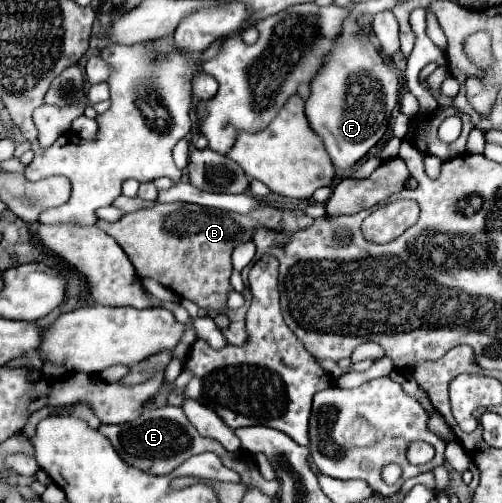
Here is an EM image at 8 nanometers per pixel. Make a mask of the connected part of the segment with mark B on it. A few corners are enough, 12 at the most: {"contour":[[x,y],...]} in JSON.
{"contour":[[155,203],[97,227],[139,277],[225,309],[231,251],[253,227],[313,217]]}

